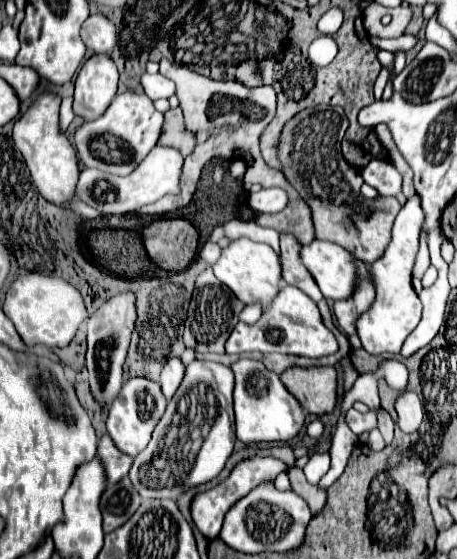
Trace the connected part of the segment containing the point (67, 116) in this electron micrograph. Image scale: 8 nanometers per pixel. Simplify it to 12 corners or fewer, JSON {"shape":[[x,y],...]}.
{"shape":[[71,94],[63,98],[59,118],[61,132],[67,132],[69,124],[73,122],[71,110]]}

